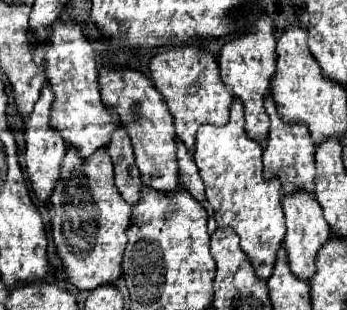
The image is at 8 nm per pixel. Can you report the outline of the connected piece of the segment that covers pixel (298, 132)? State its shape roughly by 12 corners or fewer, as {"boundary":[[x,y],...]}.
{"boundary":[[271,120],[263,150],[265,178],[285,192],[315,190],[315,142],[303,124]]}

